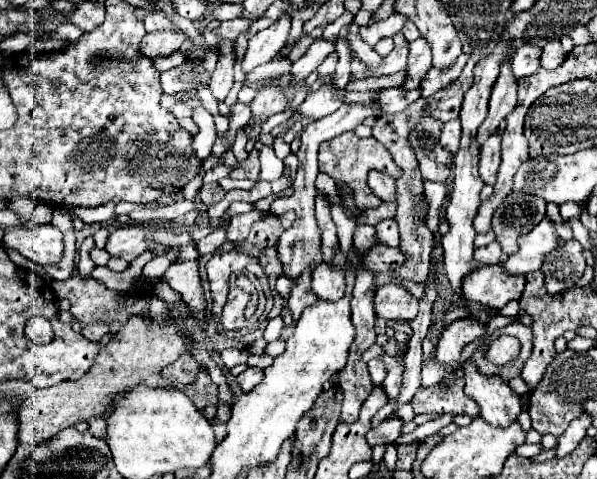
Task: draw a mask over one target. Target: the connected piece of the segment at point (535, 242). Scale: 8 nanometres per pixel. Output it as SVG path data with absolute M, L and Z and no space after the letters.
M544 216L534 230L530 230L526 236L520 236L520 250L508 256L508 260L502 262L502 268L506 268L510 274L528 274L540 270L546 254L568 240L572 240L572 228L568 220L554 222L552 218Z

